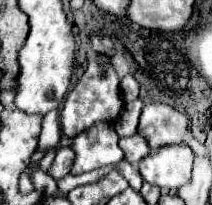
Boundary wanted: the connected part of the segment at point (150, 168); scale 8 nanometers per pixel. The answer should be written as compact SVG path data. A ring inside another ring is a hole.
M187 145L161 147L157 153L149 153L139 163L139 173L151 185L161 189L179 189L191 181L193 151Z

